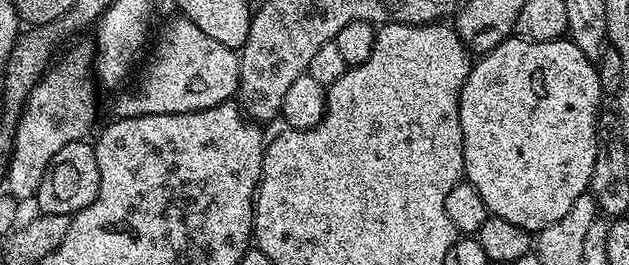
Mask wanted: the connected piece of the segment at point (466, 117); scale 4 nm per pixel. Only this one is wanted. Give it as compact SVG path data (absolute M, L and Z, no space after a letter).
M511 37L496 45L496 49L485 52L482 59L470 68L470 75L464 81L462 91L458 94L458 112L460 113L460 129L462 130L462 156L464 157L464 179L471 183L484 197L484 205L491 215L500 217L504 221L512 221L512 225L520 225L531 233L543 231L548 225L560 221L576 197L587 194L592 177L592 165L596 165L596 149L598 148L598 117L602 103L602 91L604 84L599 68L587 55L580 53L576 45L569 38L553 39L552 41L540 41L534 43L530 39Z

